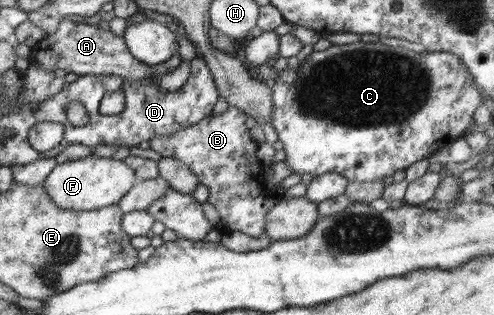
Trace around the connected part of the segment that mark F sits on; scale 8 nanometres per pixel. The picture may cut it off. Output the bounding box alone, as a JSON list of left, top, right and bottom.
[44,156,134,212]

